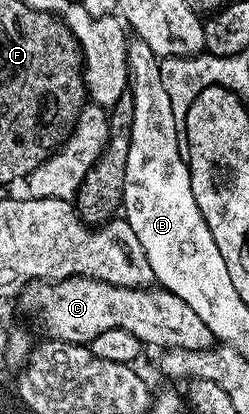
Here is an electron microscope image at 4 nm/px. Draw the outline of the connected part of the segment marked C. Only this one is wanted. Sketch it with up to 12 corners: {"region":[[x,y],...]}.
{"region":[[96,278],[28,284],[45,338],[130,331],[145,346],[206,349],[212,332],[170,291]]}

